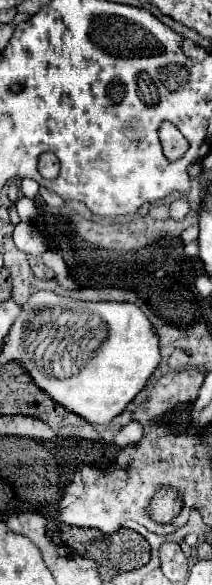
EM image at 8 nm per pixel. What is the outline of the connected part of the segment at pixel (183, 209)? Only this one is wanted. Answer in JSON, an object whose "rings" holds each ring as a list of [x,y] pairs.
{"rings":[[[180,197],[180,199],[176,199],[176,201],[170,205],[170,217],[176,219],[176,221],[184,219],[188,213],[190,213],[190,203],[188,203],[186,197]]]}

